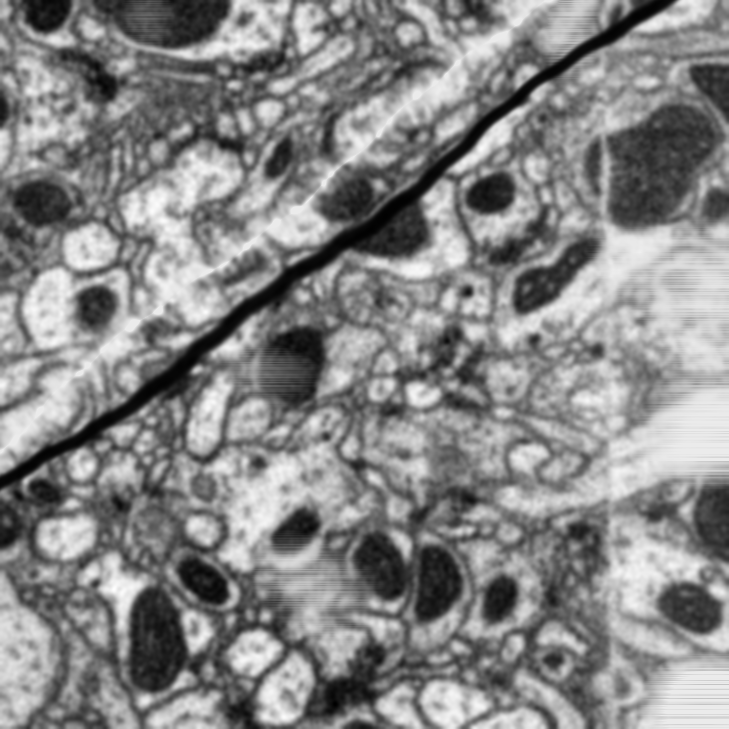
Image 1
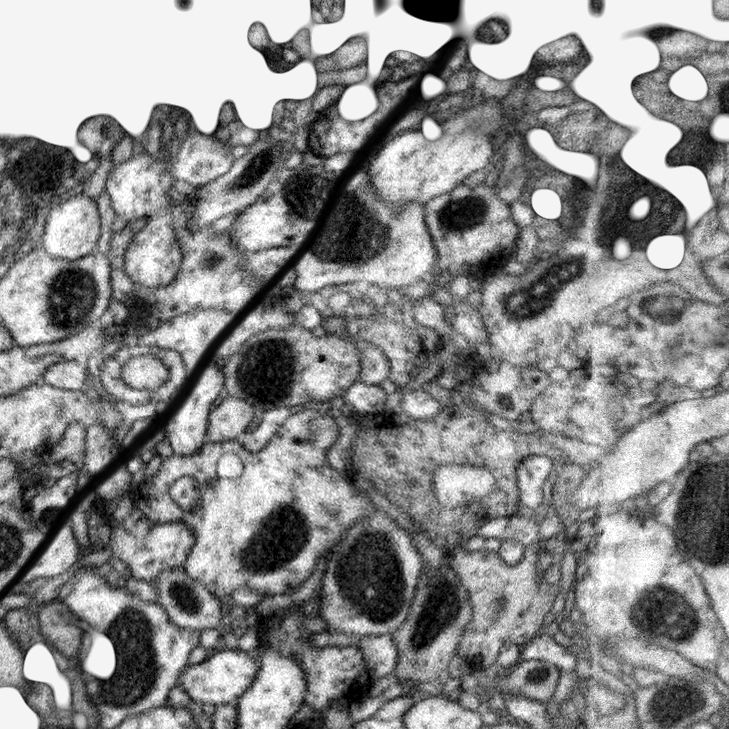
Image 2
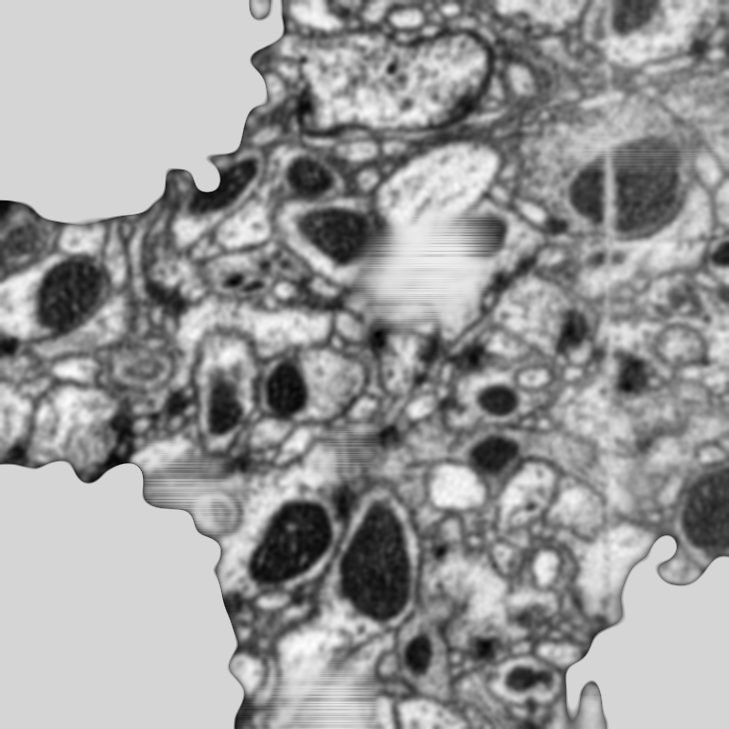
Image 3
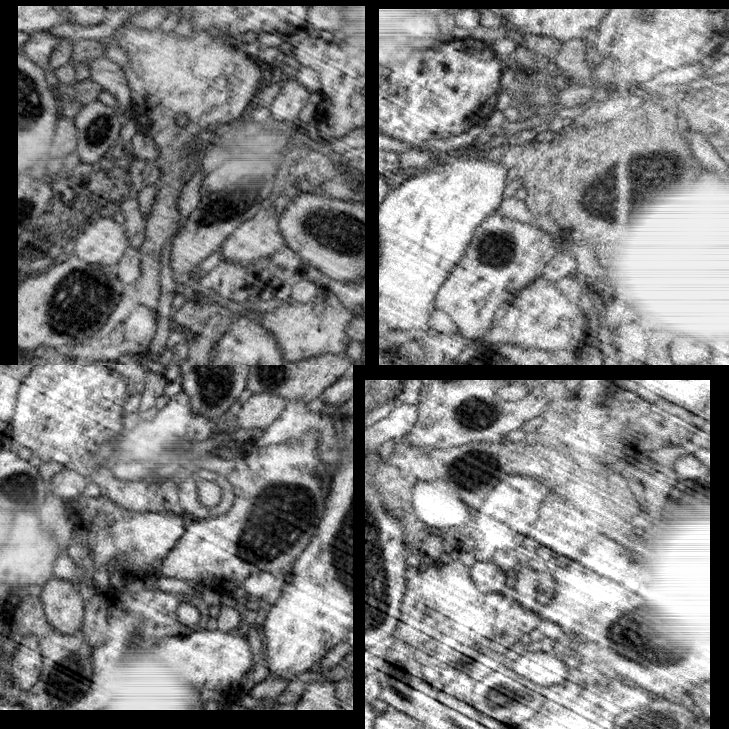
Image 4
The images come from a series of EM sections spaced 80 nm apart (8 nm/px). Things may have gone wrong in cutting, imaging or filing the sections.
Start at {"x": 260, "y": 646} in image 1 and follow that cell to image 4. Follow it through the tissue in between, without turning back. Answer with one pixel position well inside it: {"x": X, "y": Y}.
{"x": 212, "y": 663}

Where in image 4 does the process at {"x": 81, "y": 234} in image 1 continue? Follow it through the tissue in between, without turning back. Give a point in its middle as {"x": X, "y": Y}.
{"x": 105, "y": 242}

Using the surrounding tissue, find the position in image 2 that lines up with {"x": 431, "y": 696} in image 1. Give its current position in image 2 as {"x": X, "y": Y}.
{"x": 427, "y": 713}

